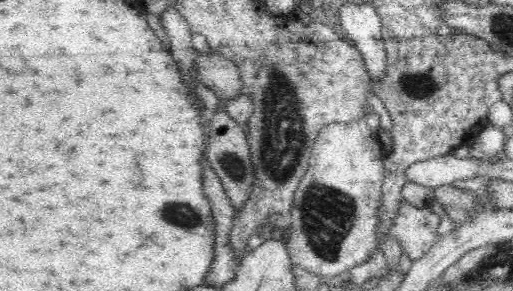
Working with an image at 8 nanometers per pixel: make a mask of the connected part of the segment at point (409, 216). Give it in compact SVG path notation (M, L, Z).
M401 201L394 223L389 232L383 236L385 240L395 239L402 246L403 252L415 262L431 250L437 240L441 238L437 233L437 227L441 218L431 209L430 204L423 207L413 207L407 201Z

